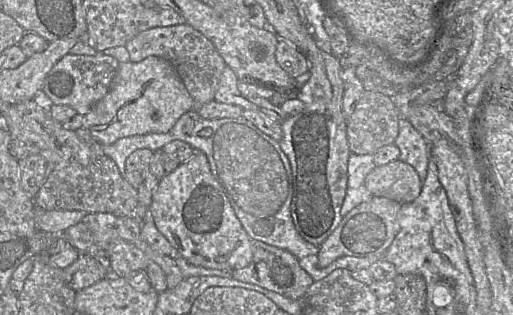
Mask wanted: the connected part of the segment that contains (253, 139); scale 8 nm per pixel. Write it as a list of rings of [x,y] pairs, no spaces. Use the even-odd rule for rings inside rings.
[[[192,109],[184,113],[176,122],[174,127],[167,133],[149,133],[144,135],[134,135],[124,137],[117,140],[111,145],[102,145],[103,152],[109,156],[118,166],[122,176],[126,174],[126,160],[128,156],[138,149],[150,149],[158,151],[174,141],[181,140],[188,143],[195,151],[204,153],[209,161],[211,172],[215,179],[219,182],[222,190],[226,194],[230,204],[232,205],[238,219],[243,228],[252,240],[260,241],[268,245],[286,250],[293,254],[300,263],[300,266],[305,270],[314,281],[319,281],[328,276],[334,270],[342,268],[350,272],[368,269],[373,263],[379,260],[385,260],[384,254],[373,255],[366,257],[342,256],[325,268],[320,268],[318,265],[319,247],[313,245],[303,239],[297,232],[291,215],[291,198],[292,198],[292,173],[290,163],[280,151],[279,142],[259,130],[253,123],[245,119],[243,116],[238,118],[223,118],[223,119],[204,119],[197,110]],[[192,119],[194,127],[190,134],[183,131],[185,123]]]

